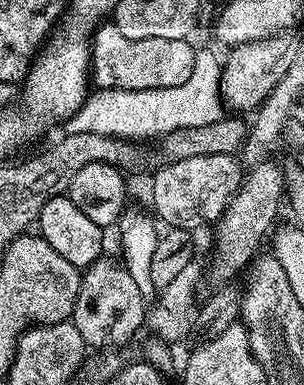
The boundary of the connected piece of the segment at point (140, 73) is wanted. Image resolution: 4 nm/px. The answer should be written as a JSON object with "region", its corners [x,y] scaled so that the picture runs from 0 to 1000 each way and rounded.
{"region":[[[336,60],[319,68],[316,86],[299,99],[299,210],[322,234],[329,231],[428,231],[431,236],[470,236],[474,229],[589,226],[628,197],[628,184],[641,171],[645,125],[632,104],[602,101],[418,101],[418,91],[401,91],[391,70],[365,60]]]}

